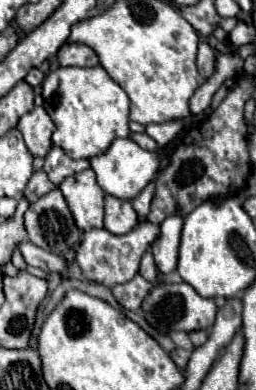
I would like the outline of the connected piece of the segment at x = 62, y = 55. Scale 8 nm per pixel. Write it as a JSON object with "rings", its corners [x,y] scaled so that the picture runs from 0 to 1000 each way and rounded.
{"rings":[[[254,110],[230,131],[223,131],[223,156],[238,172],[371,172],[387,167],[379,141],[363,136],[355,121],[316,115],[316,110]]]}

